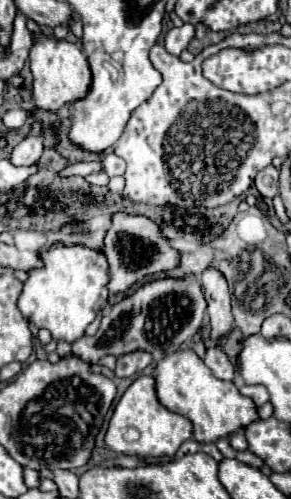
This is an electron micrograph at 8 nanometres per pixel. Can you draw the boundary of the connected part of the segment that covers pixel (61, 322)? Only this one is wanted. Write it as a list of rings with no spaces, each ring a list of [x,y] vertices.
[[[54,246],[46,254],[42,254],[42,260],[44,260],[44,268],[30,272],[30,278],[24,282],[24,290],[18,298],[18,308],[28,322],[36,324],[38,328],[50,330],[50,334],[56,342],[74,344],[76,340],[80,340],[84,336],[88,324],[96,318],[96,312],[100,312],[106,306],[106,300],[108,300],[106,256],[102,256],[100,250],[90,250],[84,246]]]

